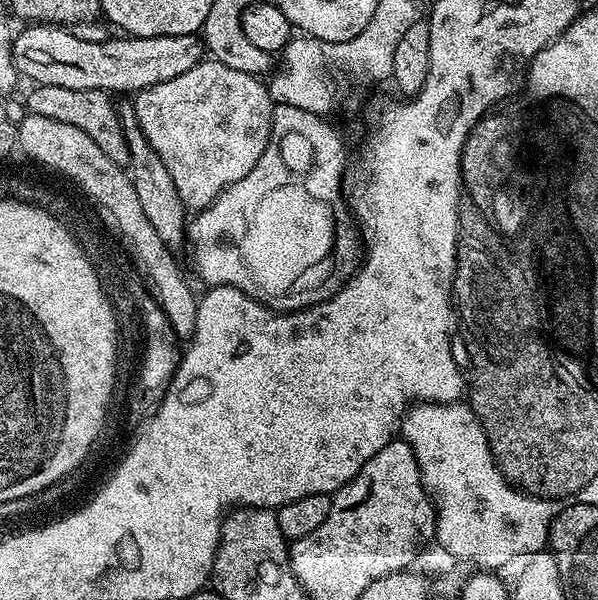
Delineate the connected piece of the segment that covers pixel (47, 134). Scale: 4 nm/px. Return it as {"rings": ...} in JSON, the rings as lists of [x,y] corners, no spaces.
{"rings":[[[31,113],[25,116],[24,120],[19,120],[17,129],[18,147],[23,156],[41,160],[51,172],[57,176],[65,175],[70,182],[77,183],[84,190],[83,198],[91,204],[100,223],[111,232],[116,243],[132,260],[137,273],[144,280],[147,293],[169,318],[176,338],[180,341],[191,339],[194,321],[198,319],[197,292],[188,288],[183,273],[172,257],[173,252],[162,241],[162,237],[158,237],[154,225],[150,225],[142,204],[138,202],[138,193],[134,193],[132,178],[127,170],[121,164],[110,161],[110,157],[106,157],[106,153],[94,145],[94,140],[82,133],[82,129],[74,129],[74,125],[66,125],[50,117]]]}

